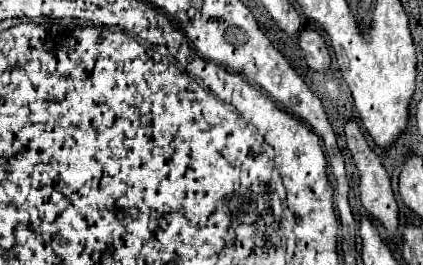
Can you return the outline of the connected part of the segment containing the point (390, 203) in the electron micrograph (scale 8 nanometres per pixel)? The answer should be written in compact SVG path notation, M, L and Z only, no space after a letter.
M351 118L351 120L345 122L345 138L347 138L347 146L349 146L351 154L353 154L355 166L357 166L357 170L359 170L359 174L361 174L359 190L361 190L361 202L363 202L367 214L369 214L371 218L379 220L379 222L385 226L385 230L387 230L389 234L395 234L395 232L399 230L397 202L395 202L395 196L393 196L393 190L391 190L389 174L387 174L387 170L383 168L381 158L379 158L379 156L369 148L369 144L367 144L363 132L361 132L359 126L357 126L355 118Z

